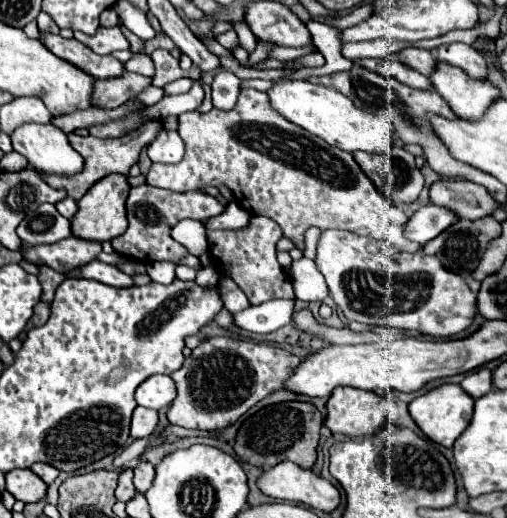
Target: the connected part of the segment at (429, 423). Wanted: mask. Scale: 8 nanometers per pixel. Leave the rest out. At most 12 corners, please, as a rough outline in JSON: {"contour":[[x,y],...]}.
{"contour":[[455,383],[415,397],[409,413],[429,439],[453,447],[473,397]]}

